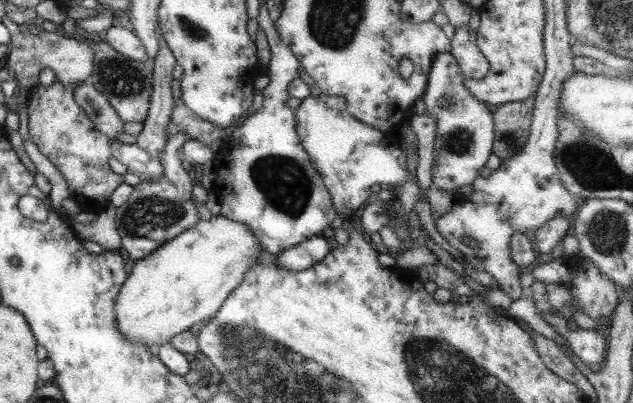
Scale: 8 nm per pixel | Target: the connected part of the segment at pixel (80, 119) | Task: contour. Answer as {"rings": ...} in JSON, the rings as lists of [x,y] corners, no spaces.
{"rings":[[[53,81],[49,87],[38,84],[29,89],[27,98],[28,109],[28,133],[31,141],[37,145],[39,151],[48,157],[55,167],[61,171],[68,184],[70,197],[74,199],[83,212],[100,214],[110,206],[111,196],[118,185],[124,181],[124,176],[115,173],[109,166],[111,157],[111,138],[97,131],[95,124],[85,113],[82,107],[77,105],[73,97],[73,87],[65,86],[59,81]]]}

